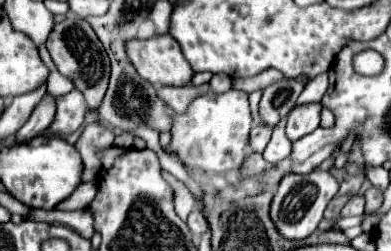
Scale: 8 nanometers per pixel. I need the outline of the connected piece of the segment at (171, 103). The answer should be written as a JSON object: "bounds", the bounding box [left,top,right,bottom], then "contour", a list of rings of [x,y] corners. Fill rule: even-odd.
{"bounds":[157,86,207,114],"contour":[[[159,86],[157,88],[157,96],[175,112],[175,114],[183,114],[183,110],[187,110],[187,106],[191,104],[193,98],[197,98],[199,94],[205,94],[207,86]]]}

